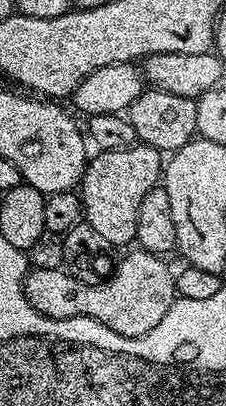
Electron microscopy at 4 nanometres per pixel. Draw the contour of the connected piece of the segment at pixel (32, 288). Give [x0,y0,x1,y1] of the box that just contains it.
[23,248,175,336]

